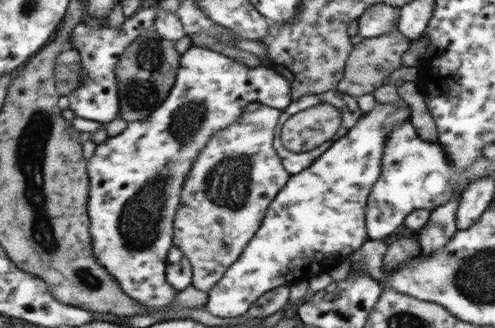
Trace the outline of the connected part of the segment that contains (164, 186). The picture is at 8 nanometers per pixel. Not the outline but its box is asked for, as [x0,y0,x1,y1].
[86,45,291,310]

